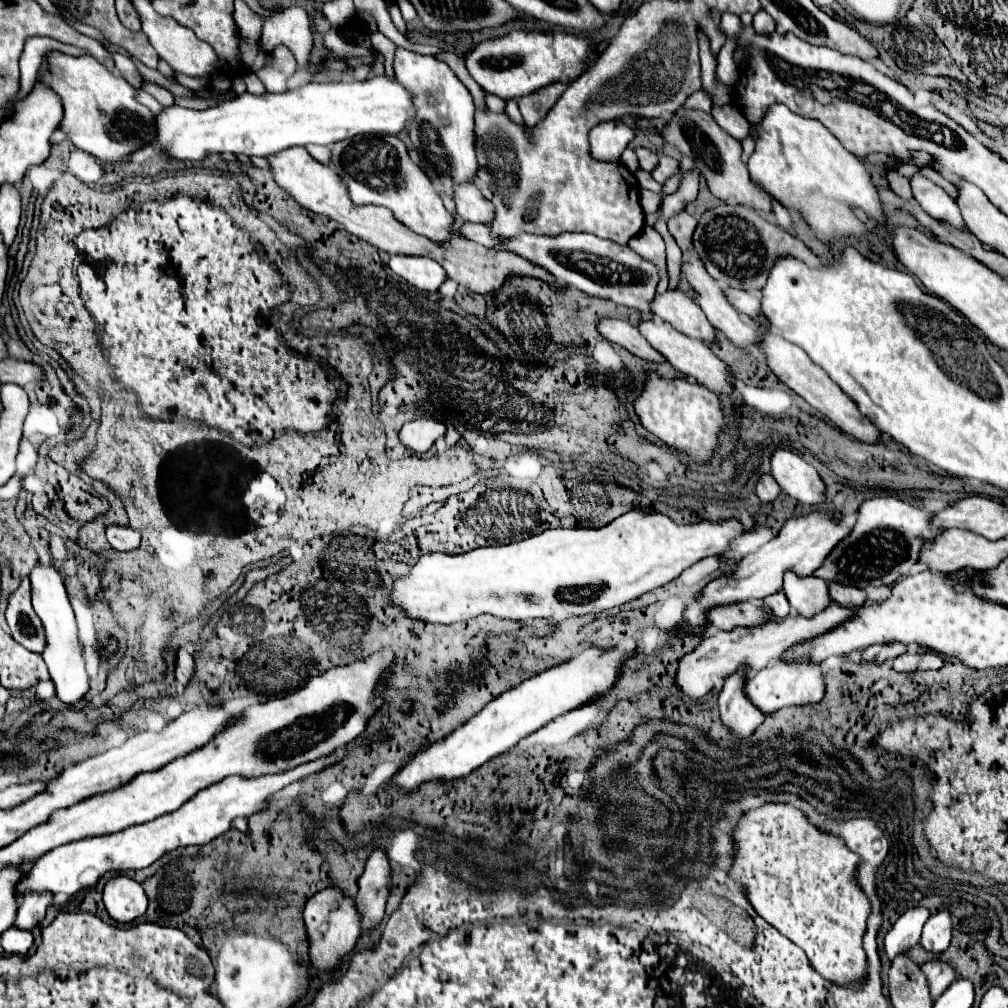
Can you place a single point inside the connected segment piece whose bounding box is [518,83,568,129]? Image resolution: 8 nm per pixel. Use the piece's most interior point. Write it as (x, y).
(534, 107)

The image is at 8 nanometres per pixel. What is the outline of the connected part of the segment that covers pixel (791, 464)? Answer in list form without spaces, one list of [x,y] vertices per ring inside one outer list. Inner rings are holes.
[[[776,449],[770,459],[772,477],[784,493],[804,505],[822,505],[826,501],[826,483],[820,473],[790,449]]]

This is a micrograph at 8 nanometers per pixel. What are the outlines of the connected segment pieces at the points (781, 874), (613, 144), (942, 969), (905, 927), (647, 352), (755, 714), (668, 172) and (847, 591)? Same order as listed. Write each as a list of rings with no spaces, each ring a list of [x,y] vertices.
[[[764,805],[746,813],[734,833],[736,859],[732,867],[734,879],[746,887],[746,895],[752,907],[790,941],[802,947],[812,967],[826,979],[836,983],[856,981],[864,975],[866,955],[862,949],[862,935],[866,929],[866,917],[870,903],[852,881],[852,871],[860,861],[856,853],[848,851],[844,841],[836,835],[818,831],[808,819],[792,805]]]
[[[604,121],[590,131],[590,155],[596,161],[618,161],[634,133],[620,121]]]
[[[930,961],[930,963],[922,965],[920,971],[924,973],[924,977],[928,981],[932,999],[938,999],[948,989],[948,985],[954,981],[952,967],[948,967],[946,963],[940,963],[940,961]]]
[[[914,907],[914,909],[908,909],[892,925],[892,929],[884,937],[884,951],[886,951],[886,955],[888,955],[890,961],[896,955],[906,953],[908,949],[912,949],[920,941],[920,931],[922,931],[922,927],[924,927],[924,923],[926,923],[928,917],[930,917],[928,909]]]
[[[602,319],[598,323],[598,331],[604,339],[626,347],[632,355],[636,355],[640,359],[646,359],[650,363],[666,363],[664,355],[660,355],[660,351],[656,351],[652,345],[648,345],[648,341],[640,335],[640,331],[634,325],[630,325],[628,321]]]
[[[744,673],[730,675],[724,681],[722,691],[718,693],[718,707],[720,707],[720,719],[722,725],[736,737],[736,739],[748,739],[764,721],[764,715],[744,699]]]
[[[660,155],[660,163],[658,167],[652,171],[652,177],[664,185],[670,177],[674,177],[678,173],[678,161],[674,157],[668,157],[668,155]]]
[[[830,583],[830,597],[840,607],[854,609],[866,601],[866,591],[858,587],[844,587],[840,583]]]

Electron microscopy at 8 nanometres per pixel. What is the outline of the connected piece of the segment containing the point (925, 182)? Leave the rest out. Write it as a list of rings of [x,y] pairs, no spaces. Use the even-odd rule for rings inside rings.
[[[920,173],[910,177],[910,185],[912,185],[912,193],[914,199],[918,201],[918,205],[934,219],[946,221],[952,227],[960,227],[960,229],[968,229],[962,215],[960,215],[960,207],[956,205],[956,201],[938,185],[934,185],[930,179],[922,177]]]

